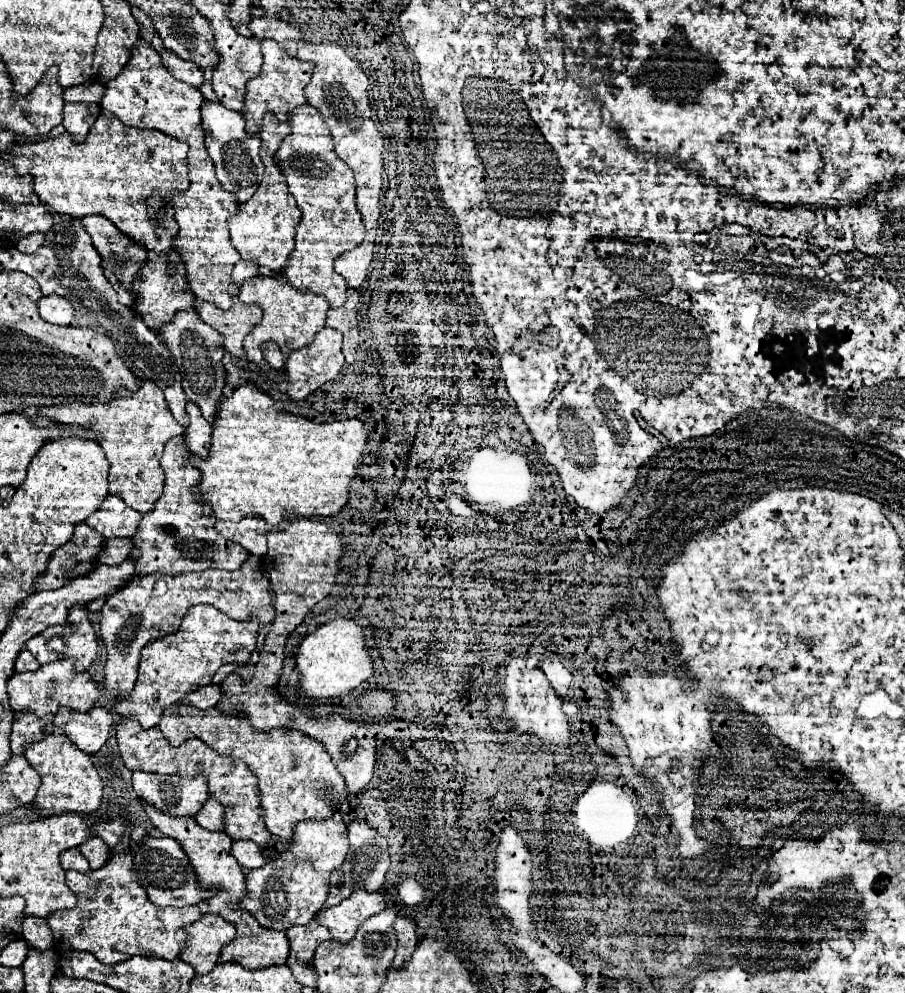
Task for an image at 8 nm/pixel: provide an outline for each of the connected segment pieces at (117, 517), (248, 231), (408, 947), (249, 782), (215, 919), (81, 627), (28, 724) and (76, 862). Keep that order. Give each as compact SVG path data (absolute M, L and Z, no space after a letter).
M108 495L104 505L96 509L88 519L86 525L96 529L102 537L130 537L136 531L136 525L140 523L140 513L128 509L120 497Z
M268 115L264 119L264 139L260 149L262 161L266 165L264 179L256 189L256 193L252 195L252 199L238 205L238 213L234 213L228 223L232 245L238 249L242 259L250 259L250 261L258 259L258 267L260 267L258 271L264 277L270 275L272 271L282 271L282 267L286 265L286 259L294 249L294 227L300 217L300 211L296 209L296 201L288 193L286 181L282 179L276 163L272 161L274 151L280 147L280 141L288 133L290 133L290 125L282 125L274 115Z
M398 917L394 921L394 931L398 937L398 947L396 947L396 959L394 959L394 969L402 969L406 961L412 959L412 953L418 945L418 935L412 927L412 923L404 917Z
M120 721L116 725L116 739L118 739L118 751L124 761L124 765L130 771L154 771L154 773L166 773L166 775L178 775L178 777L206 777L208 779L208 795L214 797L224 805L224 833L232 841L250 839L264 847L270 839L270 833L264 827L264 819L260 817L260 803L256 797L256 777L248 769L248 765L242 765L242 761L232 761L230 757L224 757L204 745L198 739L190 739L180 747L172 747L158 727L152 729L140 729L134 721Z
M202 915L200 921L196 921L192 927L186 929L190 943L186 949L182 949L180 959L190 963L196 973L210 973L216 965L216 959L220 955L222 945L232 941L235 937L235 927L218 915Z
M74 605L70 609L68 621L64 625L50 627L50 629L38 633L36 637L32 637L26 643L26 649L36 657L36 661L40 665L48 665L48 663L62 661L62 659L74 659L76 665L80 665L80 671L86 671L92 665L92 661L96 657L96 647L98 647L98 639L96 639L96 633L94 633L92 623L88 619L86 605Z
M24 713L24 717L16 717L12 723L12 735L10 735L12 755L24 755L24 751L26 751L24 745L32 745L32 743L48 737L54 729L52 719L54 717L40 719L34 713Z
M72 847L72 849L62 851L62 853L60 853L60 865L62 865L62 869L66 869L66 871L70 871L70 869L74 869L74 871L78 871L78 873L88 873L88 871L92 871L90 865L88 865L88 861L86 861L86 857L78 853L78 847Z

